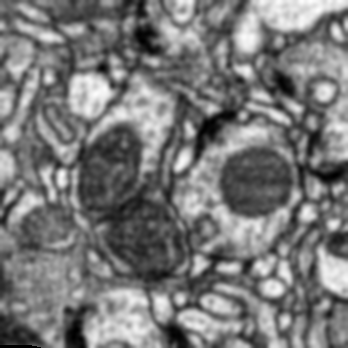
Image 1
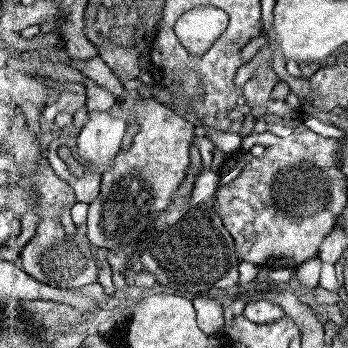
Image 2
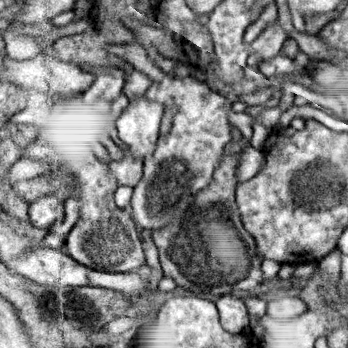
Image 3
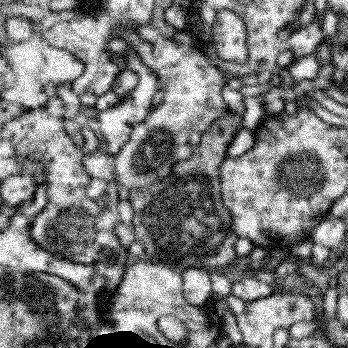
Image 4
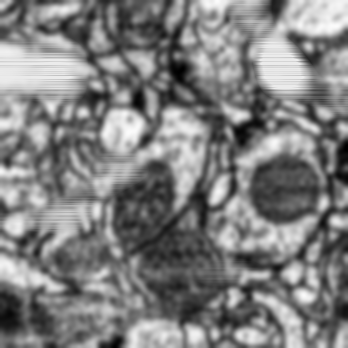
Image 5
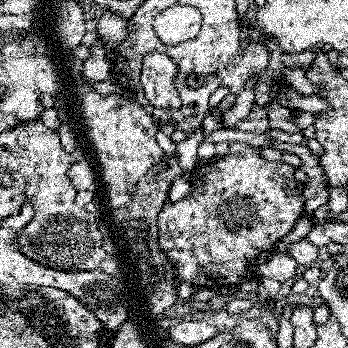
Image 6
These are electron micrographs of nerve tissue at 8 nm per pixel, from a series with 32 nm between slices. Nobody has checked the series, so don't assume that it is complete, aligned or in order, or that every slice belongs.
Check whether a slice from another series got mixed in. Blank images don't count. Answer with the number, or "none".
none

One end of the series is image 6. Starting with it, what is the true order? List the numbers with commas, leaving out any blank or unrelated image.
6, 4, 3, 2, 5, 1

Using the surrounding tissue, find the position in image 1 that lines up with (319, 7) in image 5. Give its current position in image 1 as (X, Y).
(289, 0)

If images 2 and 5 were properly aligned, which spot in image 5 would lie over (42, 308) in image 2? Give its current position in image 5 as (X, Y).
(57, 304)

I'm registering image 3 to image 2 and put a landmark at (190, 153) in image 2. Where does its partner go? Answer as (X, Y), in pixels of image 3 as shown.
(230, 130)

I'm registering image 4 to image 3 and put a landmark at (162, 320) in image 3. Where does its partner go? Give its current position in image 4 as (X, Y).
(127, 283)

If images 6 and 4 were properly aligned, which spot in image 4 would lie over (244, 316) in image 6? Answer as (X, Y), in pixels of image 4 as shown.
(292, 277)

